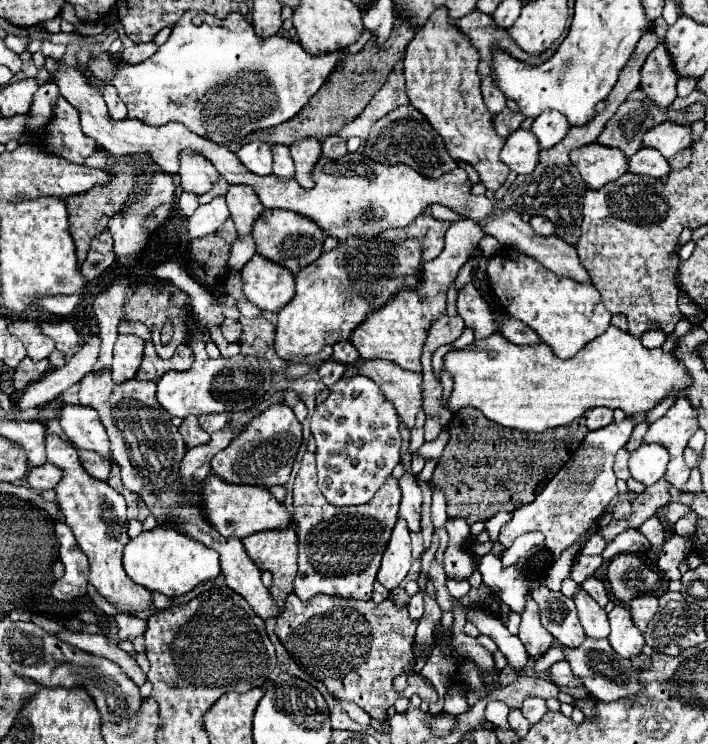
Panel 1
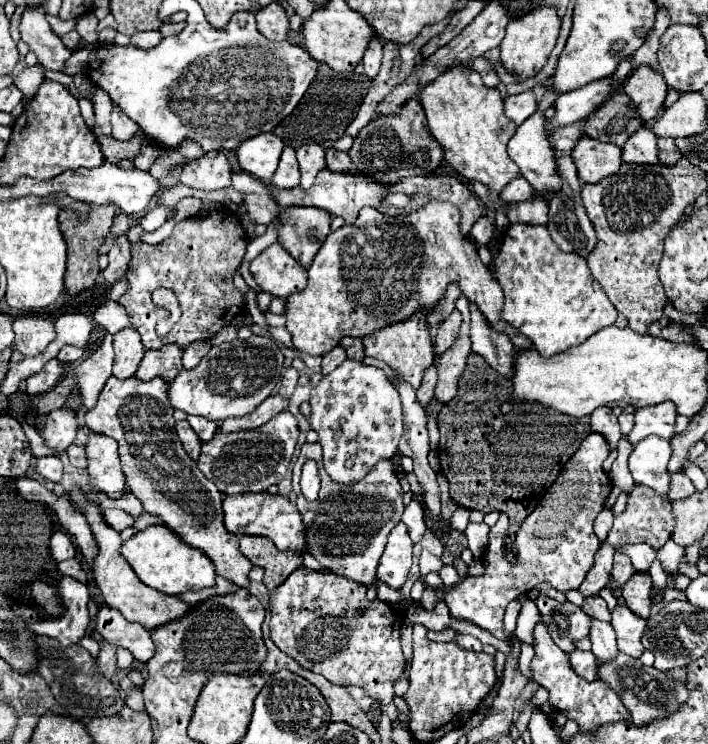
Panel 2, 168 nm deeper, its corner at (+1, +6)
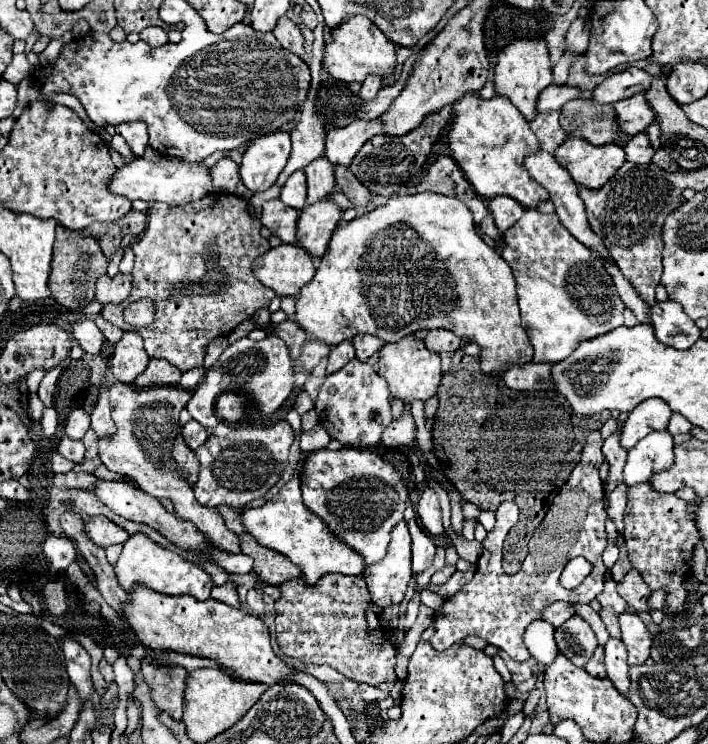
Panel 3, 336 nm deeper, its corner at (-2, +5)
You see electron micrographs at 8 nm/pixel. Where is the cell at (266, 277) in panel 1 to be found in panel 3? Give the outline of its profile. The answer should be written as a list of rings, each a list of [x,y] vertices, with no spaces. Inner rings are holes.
[[[281,243],[259,255],[251,265],[255,277],[281,297],[299,295],[301,287],[307,285],[315,275],[315,265],[311,255],[307,255],[299,245]]]

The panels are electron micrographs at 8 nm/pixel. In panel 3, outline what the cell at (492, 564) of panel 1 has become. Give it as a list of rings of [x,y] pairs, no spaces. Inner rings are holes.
[[[535,619],[535,621],[531,621],[531,625],[527,627],[527,631],[523,635],[525,647],[529,649],[531,657],[537,659],[539,665],[551,663],[551,659],[555,659],[555,655],[557,655],[557,645],[555,645],[553,633],[555,633],[555,627],[551,623],[547,623],[543,619]]]

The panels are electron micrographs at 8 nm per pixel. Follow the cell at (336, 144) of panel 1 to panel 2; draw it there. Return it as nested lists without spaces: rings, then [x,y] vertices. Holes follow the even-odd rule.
[[[334,148],[326,150],[326,164],[328,164],[330,172],[342,172],[342,174],[354,172],[348,152],[340,152],[340,150],[334,150]]]

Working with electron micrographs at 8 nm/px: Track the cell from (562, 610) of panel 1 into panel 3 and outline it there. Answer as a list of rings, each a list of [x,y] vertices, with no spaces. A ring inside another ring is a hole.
[[[579,615],[569,617],[561,627],[557,627],[555,641],[559,651],[577,667],[583,667],[583,663],[587,663],[597,647],[597,639],[589,623]]]

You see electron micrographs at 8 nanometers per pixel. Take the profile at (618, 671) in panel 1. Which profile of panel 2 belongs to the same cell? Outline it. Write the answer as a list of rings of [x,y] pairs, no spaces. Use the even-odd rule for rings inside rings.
[[[618,654],[614,662],[602,664],[598,668],[598,676],[622,698],[636,726],[646,726],[656,718],[668,718],[668,714],[674,714],[676,710],[680,710],[682,702],[688,700],[688,688],[684,686],[682,680],[674,680],[670,674],[660,672],[652,666],[642,666],[640,660],[628,658],[626,654]]]

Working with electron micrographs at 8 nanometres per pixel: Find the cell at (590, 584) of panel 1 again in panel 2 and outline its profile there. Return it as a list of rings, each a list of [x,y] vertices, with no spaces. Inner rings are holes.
[[[598,596],[586,598],[582,610],[584,610],[586,614],[590,614],[592,618],[596,618],[596,620],[606,620],[606,622],[610,622],[610,612],[608,612],[608,608],[606,608],[606,602],[604,602],[602,598],[598,598]]]

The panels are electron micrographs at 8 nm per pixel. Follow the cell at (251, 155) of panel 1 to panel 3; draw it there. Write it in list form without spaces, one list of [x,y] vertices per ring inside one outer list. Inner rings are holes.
[[[275,131],[255,139],[241,159],[241,179],[251,191],[267,191],[283,171],[291,153],[291,137]]]

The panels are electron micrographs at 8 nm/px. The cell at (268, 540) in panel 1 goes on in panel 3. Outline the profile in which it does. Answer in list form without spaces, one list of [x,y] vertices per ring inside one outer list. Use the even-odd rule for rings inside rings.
[[[241,533],[239,541],[241,541],[241,551],[255,559],[253,571],[259,575],[261,581],[265,581],[269,585],[279,585],[287,579],[295,579],[301,575],[301,567],[291,563],[285,555],[261,547],[247,533]]]

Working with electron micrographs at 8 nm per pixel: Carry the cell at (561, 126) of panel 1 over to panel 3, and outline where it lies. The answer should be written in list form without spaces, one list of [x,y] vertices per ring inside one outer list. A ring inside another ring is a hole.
[[[627,67],[621,73],[609,75],[603,83],[599,83],[593,89],[593,103],[607,105],[607,103],[617,103],[619,99],[631,97],[639,91],[647,91],[647,85],[651,85],[651,77],[639,69],[639,67]]]

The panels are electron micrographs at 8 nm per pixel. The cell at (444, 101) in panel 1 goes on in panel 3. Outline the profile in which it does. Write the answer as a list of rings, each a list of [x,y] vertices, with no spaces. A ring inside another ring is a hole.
[[[471,91],[453,103],[453,121],[449,129],[451,157],[465,173],[469,183],[481,197],[509,195],[521,205],[533,209],[539,201],[545,201],[547,191],[529,177],[523,167],[523,157],[539,149],[539,141],[529,127],[529,121],[517,111],[507,97],[483,99]]]

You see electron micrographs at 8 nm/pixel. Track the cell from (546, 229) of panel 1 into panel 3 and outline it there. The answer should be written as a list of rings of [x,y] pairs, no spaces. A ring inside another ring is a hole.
[[[507,195],[487,199],[487,207],[489,207],[491,215],[495,217],[495,225],[501,231],[507,231],[509,227],[513,227],[515,221],[519,221],[527,211],[523,205],[519,205],[519,201],[515,201],[513,197],[507,197]]]

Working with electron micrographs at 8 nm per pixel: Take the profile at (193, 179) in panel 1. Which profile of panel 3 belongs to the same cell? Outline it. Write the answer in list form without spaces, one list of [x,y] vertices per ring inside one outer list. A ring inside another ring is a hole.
[[[221,157],[213,167],[209,167],[209,175],[217,193],[233,193],[239,181],[239,165],[231,157]]]

